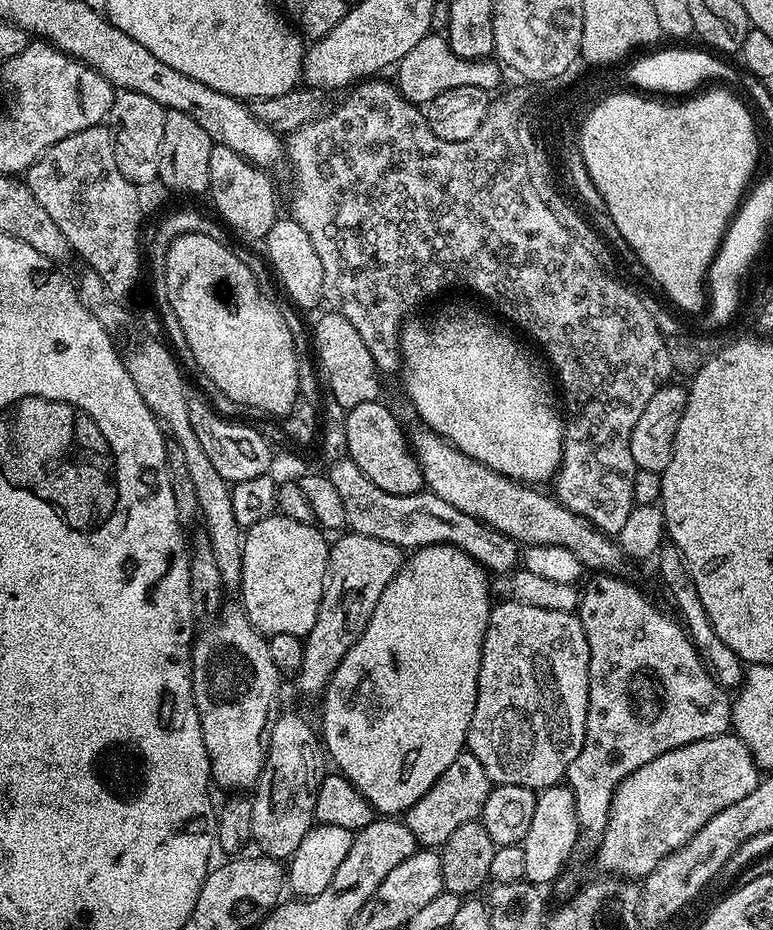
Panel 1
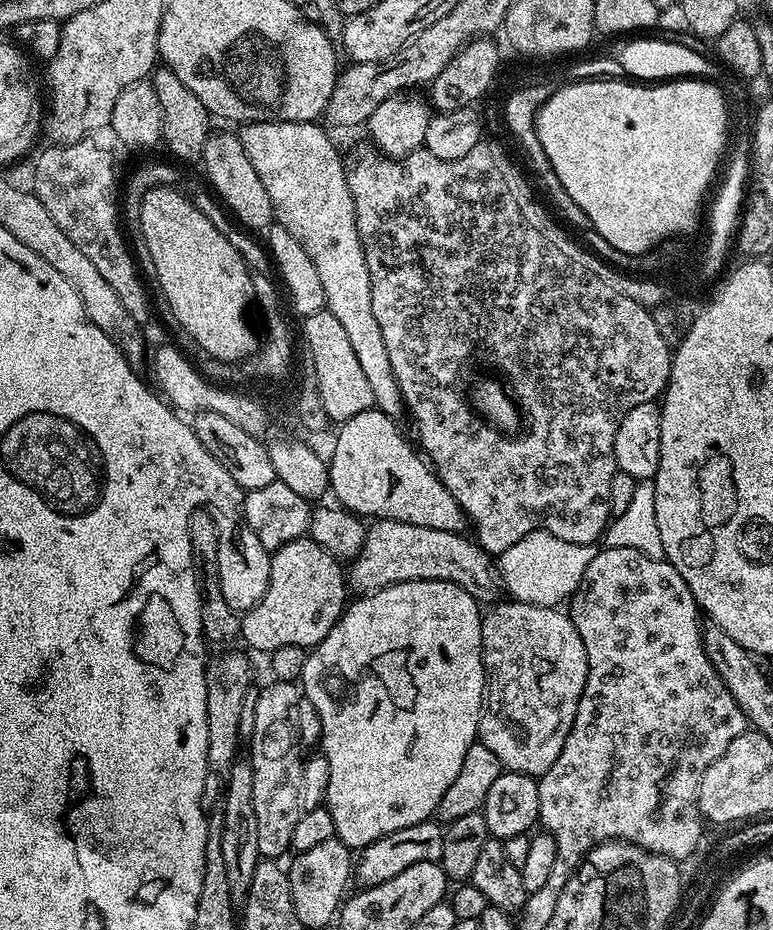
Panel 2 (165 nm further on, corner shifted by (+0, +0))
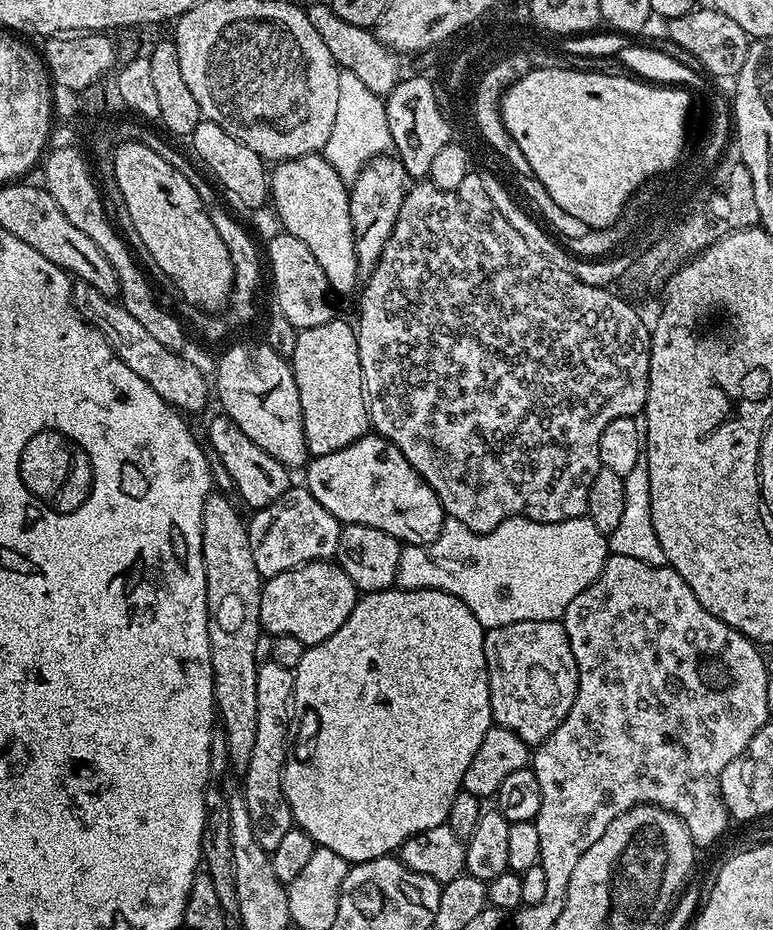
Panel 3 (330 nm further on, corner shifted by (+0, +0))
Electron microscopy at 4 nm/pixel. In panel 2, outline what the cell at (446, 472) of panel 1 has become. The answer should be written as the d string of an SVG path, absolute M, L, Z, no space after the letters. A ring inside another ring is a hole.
M255 120L253 124L243 125L238 135L242 150L246 150L246 158L250 158L258 178L262 178L262 186L266 186L266 194L270 194L275 223L283 226L294 238L298 238L298 246L302 246L302 250L310 254L310 262L314 262L314 270L318 270L318 279L322 282L324 307L330 314L334 314L334 318L338 318L338 322L342 322L354 355L366 374L366 382L370 382L370 390L374 390L373 405L387 416L396 418L399 417L399 412L405 411L406 405L394 378L394 370L390 366L390 354L386 354L386 342L382 339L378 318L374 318L370 270L366 266L364 247L358 234L354 198L350 194L346 164L340 161L339 150L332 145L331 138L320 126L316 122L303 124L281 120Z

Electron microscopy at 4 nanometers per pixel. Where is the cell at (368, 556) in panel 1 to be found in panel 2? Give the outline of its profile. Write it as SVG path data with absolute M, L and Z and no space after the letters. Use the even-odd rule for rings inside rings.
M376 520L367 525L368 533L364 539L362 550L350 564L350 588L356 594L377 592L389 588L391 584L401 584L411 580L441 580L462 586L478 602L495 601L496 595L502 592L502 581L498 575L497 565L475 539L459 536L448 528L431 528L430 526L414 526L410 522L397 520Z

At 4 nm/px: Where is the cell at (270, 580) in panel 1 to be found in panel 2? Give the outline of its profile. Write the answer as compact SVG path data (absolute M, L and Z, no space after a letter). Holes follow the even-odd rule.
M310 538L286 542L271 553L269 585L253 608L243 613L240 636L256 652L270 654L278 646L302 646L311 649L340 621L346 599L346 572L337 560Z

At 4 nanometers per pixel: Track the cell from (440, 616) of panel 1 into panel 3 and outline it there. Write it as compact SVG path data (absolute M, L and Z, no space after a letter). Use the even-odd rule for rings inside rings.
M393 586L386 589L385 592L363 593L363 595L357 599L354 610L350 610L350 618L346 618L346 622L342 622L342 626L338 626L338 630L334 630L334 634L330 634L330 638L305 647L304 653L302 654L302 662L298 662L298 666L294 670L296 678L294 700L297 705L305 704L305 706L316 715L316 720L320 723L320 729L316 732L316 749L313 750L312 757L310 757L305 764L292 764L293 762L288 762L284 765L284 796L288 799L288 805L292 811L295 827L301 828L306 834L310 834L310 838L319 847L325 848L326 850L334 850L334 854L342 854L342 858L352 864L361 864L367 860L376 860L380 856L393 855L393 853L399 850L414 834L422 834L422 830L430 830L434 826L438 826L447 821L448 815L450 814L450 802L454 802L456 795L462 791L464 775L470 766L470 761L474 759L474 754L478 754L478 746L482 746L482 738L486 738L486 734L494 726L490 690L488 689L488 667L486 666L486 658L484 657L485 631L486 630L478 622L478 618L474 618L474 614L470 614L470 606L466 606L466 602L454 598L454 594L446 594L442 590L434 590L433 588L419 588L413 592L409 592Z

